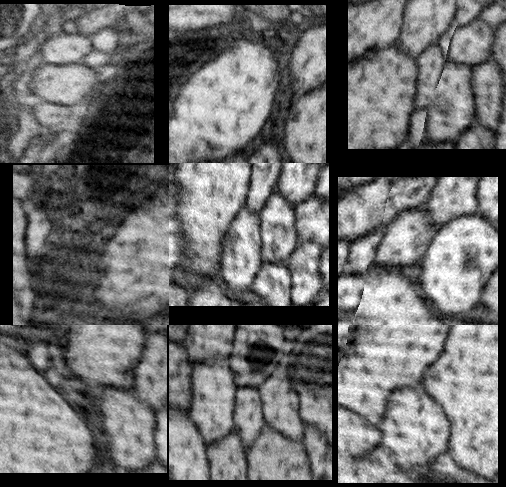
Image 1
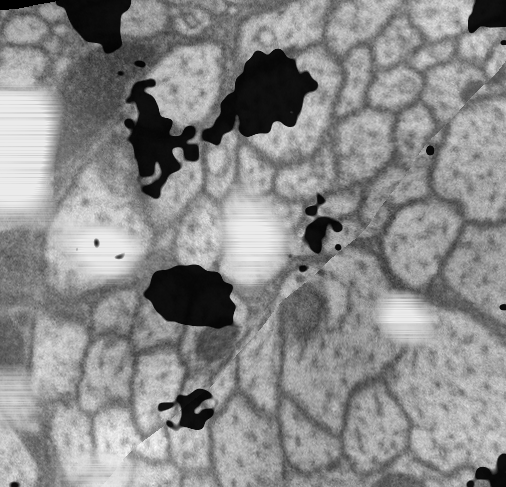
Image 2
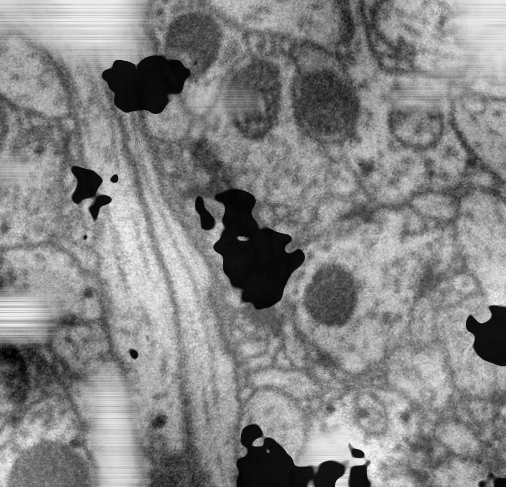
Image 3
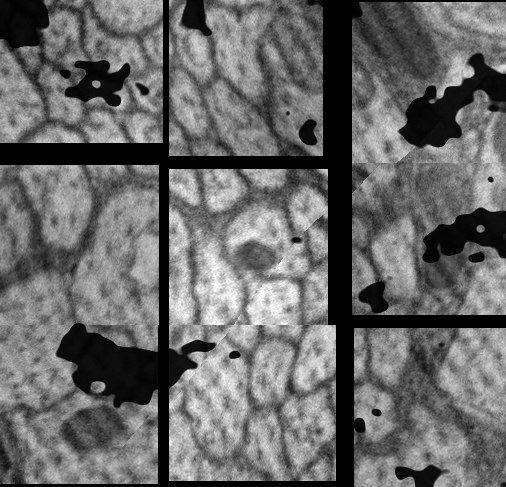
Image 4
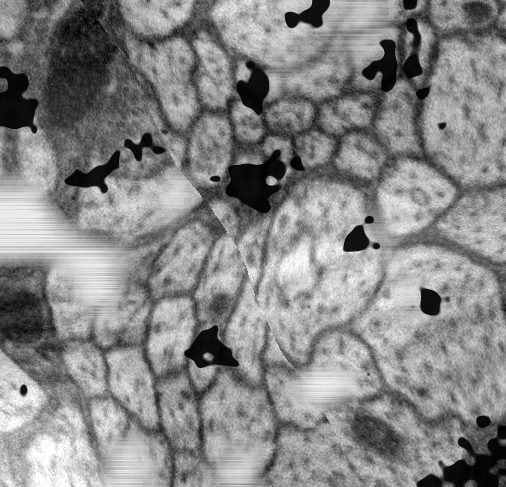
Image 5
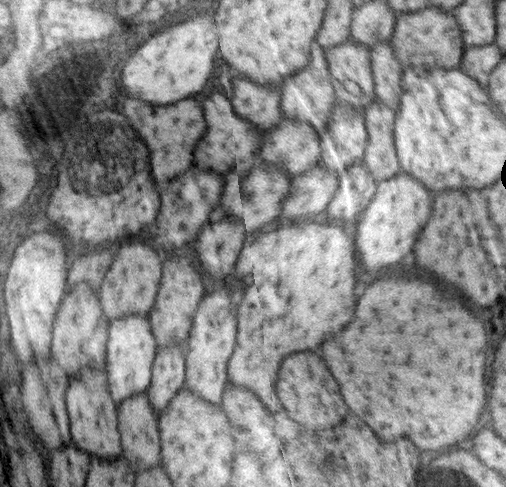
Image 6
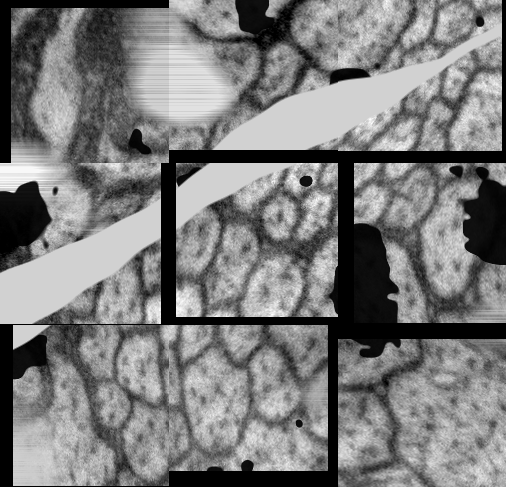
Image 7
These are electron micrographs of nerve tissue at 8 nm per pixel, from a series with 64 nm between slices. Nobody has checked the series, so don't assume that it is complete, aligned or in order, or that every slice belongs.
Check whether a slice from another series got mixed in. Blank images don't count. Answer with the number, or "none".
3

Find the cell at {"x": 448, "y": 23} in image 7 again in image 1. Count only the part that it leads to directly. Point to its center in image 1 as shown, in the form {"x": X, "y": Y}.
{"x": 471, "y": 43}

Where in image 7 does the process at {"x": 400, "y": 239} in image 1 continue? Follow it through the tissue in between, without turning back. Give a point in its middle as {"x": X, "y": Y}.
{"x": 415, "y": 195}

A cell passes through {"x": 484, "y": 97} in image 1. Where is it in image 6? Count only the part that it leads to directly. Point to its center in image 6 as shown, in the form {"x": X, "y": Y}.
{"x": 388, "y": 67}

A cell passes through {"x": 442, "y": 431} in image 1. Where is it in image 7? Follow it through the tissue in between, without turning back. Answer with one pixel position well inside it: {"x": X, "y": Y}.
{"x": 351, "y": 429}

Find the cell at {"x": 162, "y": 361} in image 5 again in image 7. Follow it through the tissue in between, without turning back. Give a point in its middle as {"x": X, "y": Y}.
{"x": 182, "y": 310}

